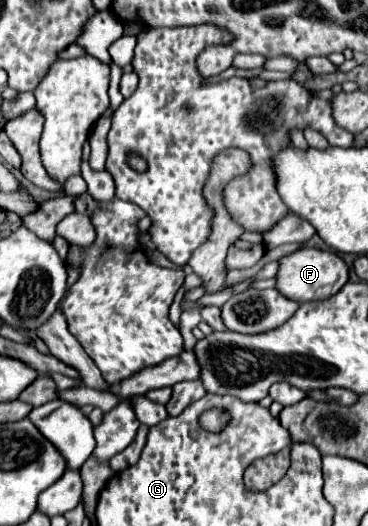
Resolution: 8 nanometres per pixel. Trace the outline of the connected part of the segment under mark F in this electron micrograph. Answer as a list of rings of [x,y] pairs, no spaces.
[[[302,246],[296,252],[282,256],[278,260],[278,272],[276,272],[276,288],[290,300],[296,302],[310,302],[310,300],[324,300],[334,296],[346,282],[348,282],[348,266],[346,262],[328,250],[308,248]]]

